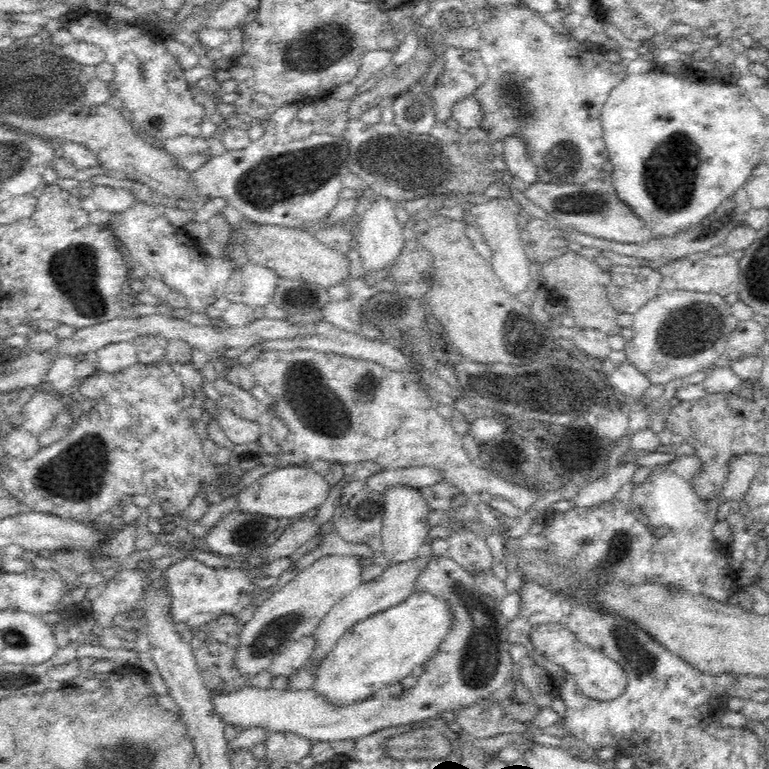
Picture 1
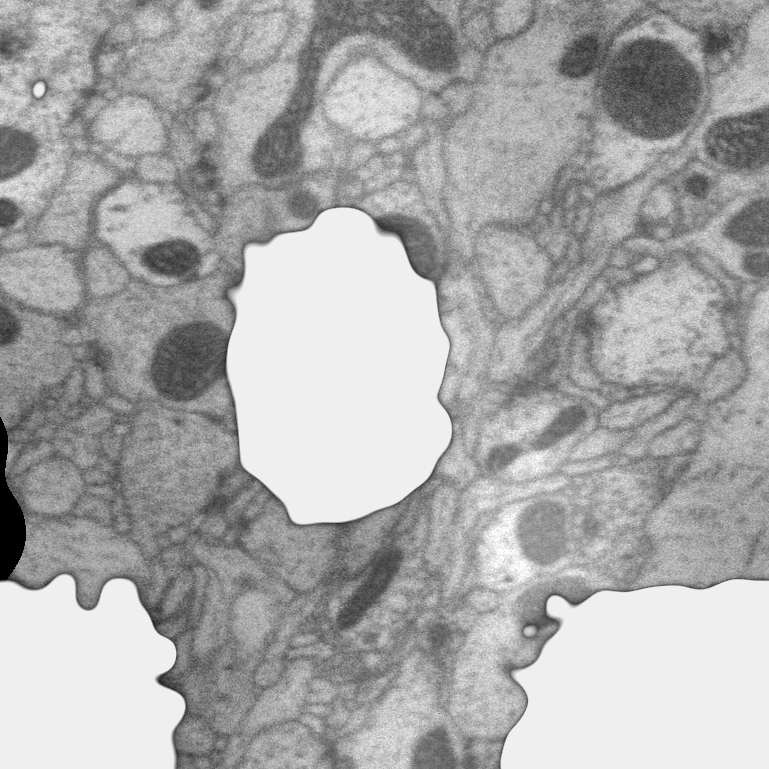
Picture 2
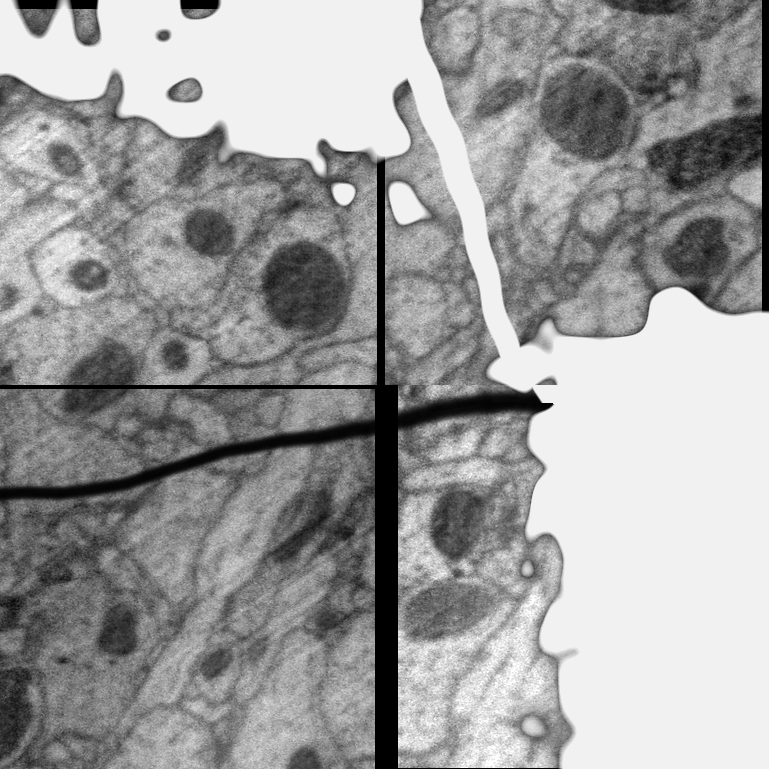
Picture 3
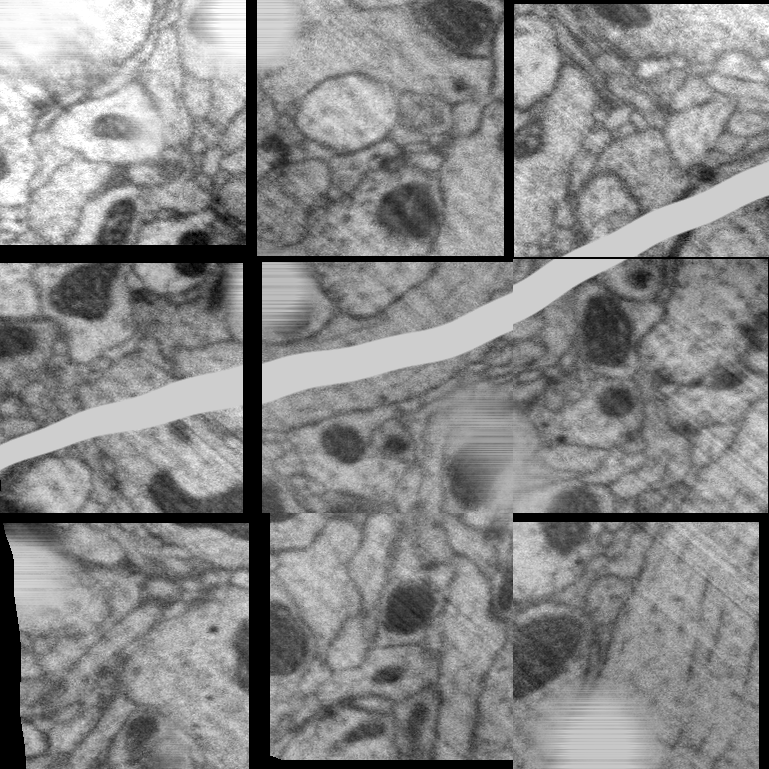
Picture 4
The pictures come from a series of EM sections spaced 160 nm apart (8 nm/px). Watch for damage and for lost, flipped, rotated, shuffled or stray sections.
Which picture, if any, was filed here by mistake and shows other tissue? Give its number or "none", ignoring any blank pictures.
1

